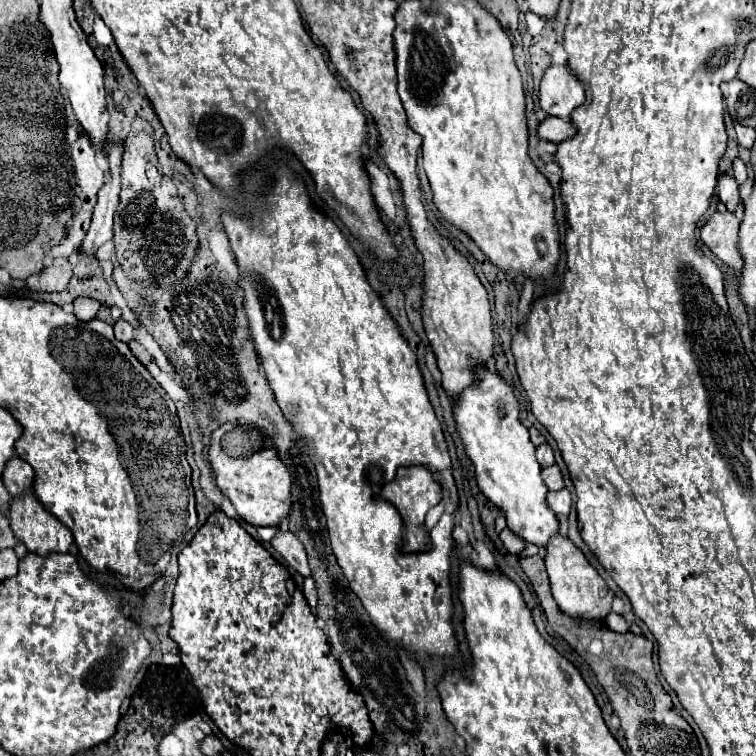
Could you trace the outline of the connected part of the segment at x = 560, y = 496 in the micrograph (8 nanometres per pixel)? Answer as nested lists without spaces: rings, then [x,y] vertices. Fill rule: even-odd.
[[[566,489],[550,491],[548,497],[546,497],[546,501],[548,501],[548,507],[550,507],[554,513],[564,513],[564,515],[568,515],[570,505],[572,505],[570,491],[566,491]]]

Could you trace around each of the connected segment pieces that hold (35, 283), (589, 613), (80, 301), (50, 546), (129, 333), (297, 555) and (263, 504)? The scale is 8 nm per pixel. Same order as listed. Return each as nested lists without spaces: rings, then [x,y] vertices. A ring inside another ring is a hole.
[[[54,259],[42,273],[26,279],[26,287],[32,291],[64,291],[72,277],[72,267],[68,259]]]
[[[554,535],[546,545],[546,569],[552,583],[552,595],[558,607],[576,619],[598,619],[604,621],[612,609],[614,593],[608,589],[600,573],[590,565],[586,555],[564,535]]]
[[[78,297],[74,301],[74,315],[80,319],[80,321],[92,321],[96,317],[100,309],[100,303],[94,301],[94,299],[86,299],[86,297]]]
[[[30,489],[12,497],[8,517],[16,539],[20,539],[32,553],[66,553],[74,541],[68,527],[64,527]]]
[[[119,319],[113,326],[114,335],[117,340],[128,343],[133,339],[133,327],[127,321]]]
[[[278,529],[276,535],[274,535],[274,539],[270,543],[284,557],[284,561],[290,567],[294,567],[300,575],[310,577],[310,567],[308,567],[308,559],[306,559],[304,545],[298,541],[298,537],[292,531]]]
[[[214,431],[210,435],[210,451],[208,461],[214,471],[216,485],[230,499],[238,515],[250,525],[272,525],[276,527],[280,519],[284,519],[290,511],[290,473],[286,465],[278,459],[274,447],[260,447],[260,451],[252,451],[252,455],[228,455],[224,451],[224,431]]]

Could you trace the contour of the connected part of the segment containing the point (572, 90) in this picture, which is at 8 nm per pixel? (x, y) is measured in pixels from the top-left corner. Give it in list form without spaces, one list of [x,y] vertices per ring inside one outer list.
[[[564,65],[548,67],[540,85],[540,107],[546,115],[570,119],[570,113],[584,103],[582,83],[566,71]]]

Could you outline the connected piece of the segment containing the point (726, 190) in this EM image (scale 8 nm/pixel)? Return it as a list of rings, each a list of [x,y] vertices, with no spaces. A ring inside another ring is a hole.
[[[722,175],[718,179],[718,197],[720,201],[726,205],[728,211],[736,211],[738,203],[740,203],[740,197],[738,197],[738,183],[730,177],[730,175]]]

